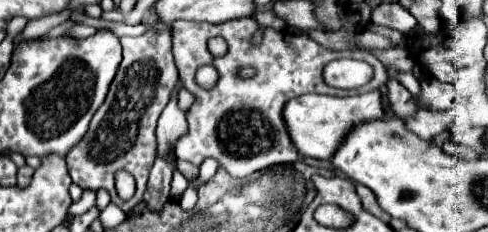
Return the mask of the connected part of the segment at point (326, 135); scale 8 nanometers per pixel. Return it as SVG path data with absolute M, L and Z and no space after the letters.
M369 91L355 97L329 97L329 95L311 93L311 95L301 95L297 99L291 99L285 105L283 117L299 155L313 157L313 159L331 159L335 155L335 149L343 143L343 137L347 137L347 133L355 125L363 121L385 119L385 109L379 91Z

